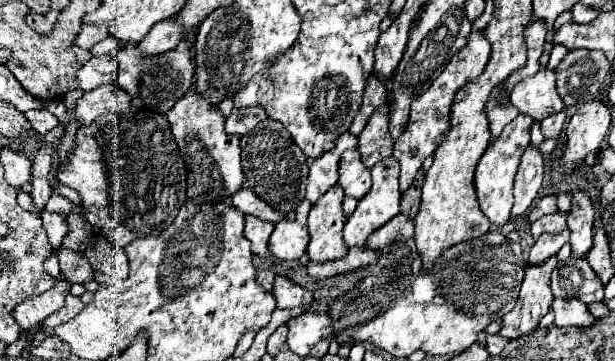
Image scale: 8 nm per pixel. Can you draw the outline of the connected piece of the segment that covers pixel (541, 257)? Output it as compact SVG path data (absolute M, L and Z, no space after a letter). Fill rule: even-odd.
M569 229L555 233L555 235L541 235L529 253L529 263L545 263L549 257L553 257L565 243L569 243Z

